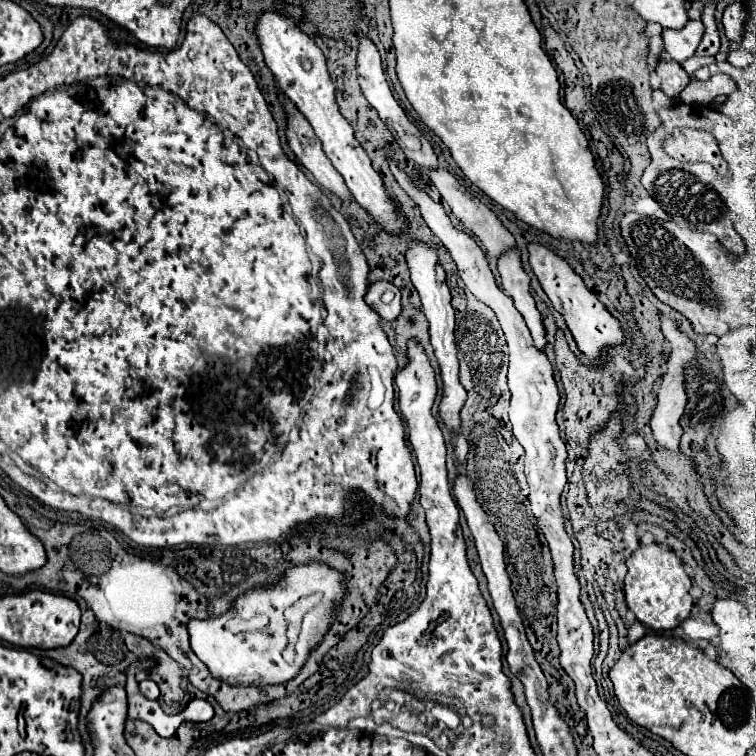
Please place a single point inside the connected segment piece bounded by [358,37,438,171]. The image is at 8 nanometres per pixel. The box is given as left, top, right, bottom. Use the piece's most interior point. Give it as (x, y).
(374, 86)

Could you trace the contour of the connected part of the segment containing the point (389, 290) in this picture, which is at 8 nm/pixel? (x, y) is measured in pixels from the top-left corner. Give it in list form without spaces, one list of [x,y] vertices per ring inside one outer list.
[[[388,281],[372,283],[366,293],[366,303],[384,319],[394,321],[400,315],[400,289]]]

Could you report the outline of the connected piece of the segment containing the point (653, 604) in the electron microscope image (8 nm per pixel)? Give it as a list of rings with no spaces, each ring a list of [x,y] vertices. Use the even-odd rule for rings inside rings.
[[[640,545],[628,559],[626,559],[626,579],[624,579],[624,595],[628,609],[636,615],[640,623],[650,629],[674,629],[678,627],[692,611],[692,579],[684,571],[682,559],[668,547],[668,545]]]

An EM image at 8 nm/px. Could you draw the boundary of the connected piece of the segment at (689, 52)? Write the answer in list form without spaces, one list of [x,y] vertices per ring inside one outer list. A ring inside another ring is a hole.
[[[688,21],[680,31],[664,29],[662,31],[664,49],[670,55],[670,59],[674,59],[676,63],[684,63],[694,55],[702,35],[704,35],[702,21]]]

